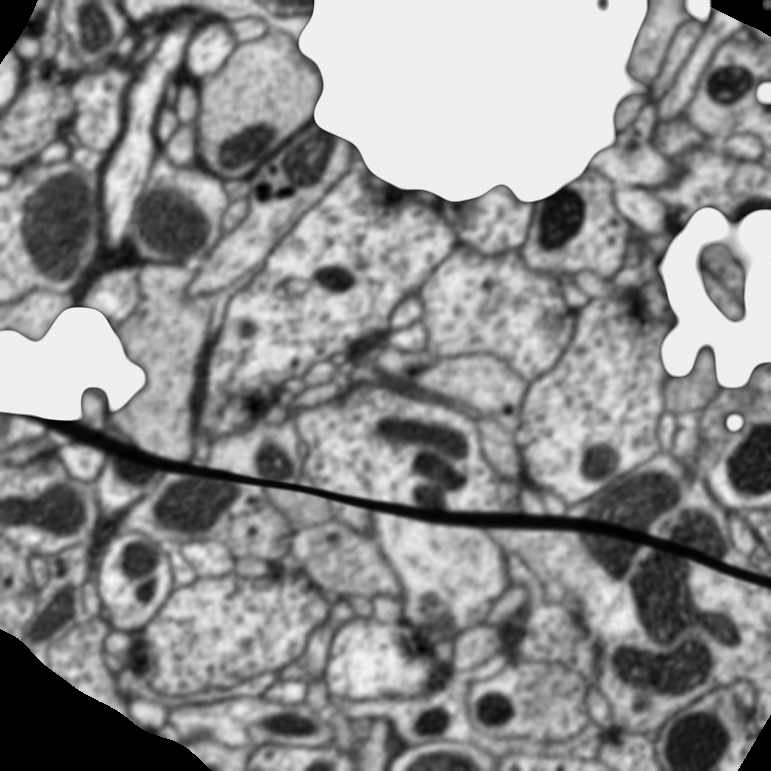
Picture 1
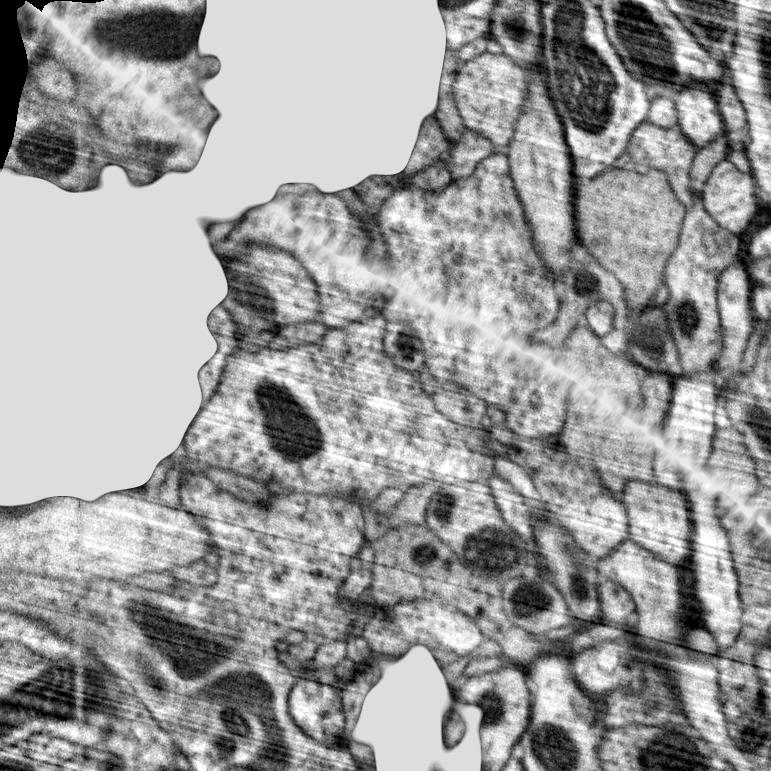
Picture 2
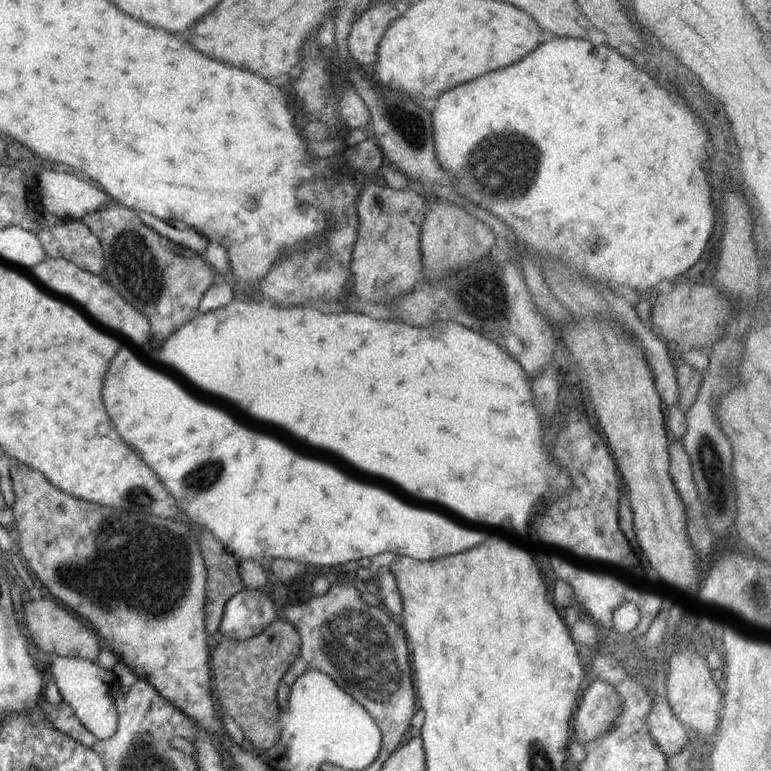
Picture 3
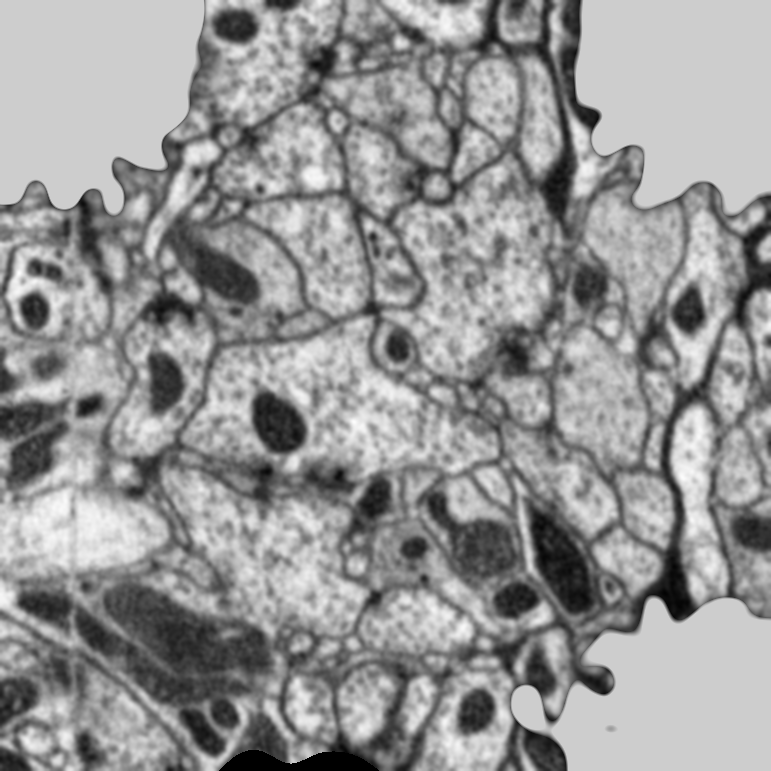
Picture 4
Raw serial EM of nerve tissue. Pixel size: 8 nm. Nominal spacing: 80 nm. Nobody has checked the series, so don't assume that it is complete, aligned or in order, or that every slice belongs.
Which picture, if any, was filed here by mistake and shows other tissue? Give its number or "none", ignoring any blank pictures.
3

